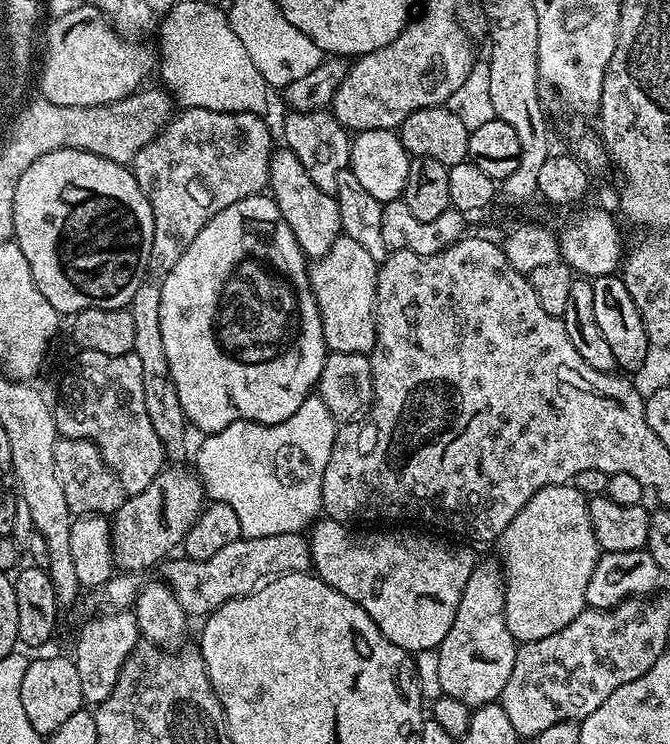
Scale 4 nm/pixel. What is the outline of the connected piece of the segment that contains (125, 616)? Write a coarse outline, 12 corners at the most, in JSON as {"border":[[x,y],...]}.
{"border":[[135,611],[85,622],[74,659],[88,706],[110,698],[142,639]]}

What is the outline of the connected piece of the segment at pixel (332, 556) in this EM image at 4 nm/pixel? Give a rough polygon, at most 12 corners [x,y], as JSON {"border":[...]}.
{"border":[[317,519],[315,575],[413,654],[439,648],[478,563],[420,532]]}

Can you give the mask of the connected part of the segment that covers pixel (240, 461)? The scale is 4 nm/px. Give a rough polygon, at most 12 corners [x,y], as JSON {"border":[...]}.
{"border":[[313,394],[203,437],[194,471],[241,537],[307,529],[338,431]]}

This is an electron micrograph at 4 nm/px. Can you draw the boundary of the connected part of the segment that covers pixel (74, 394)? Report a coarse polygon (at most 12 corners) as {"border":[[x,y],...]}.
{"border":[[79,353],[56,431],[98,446],[128,496],[166,467],[141,359]]}

